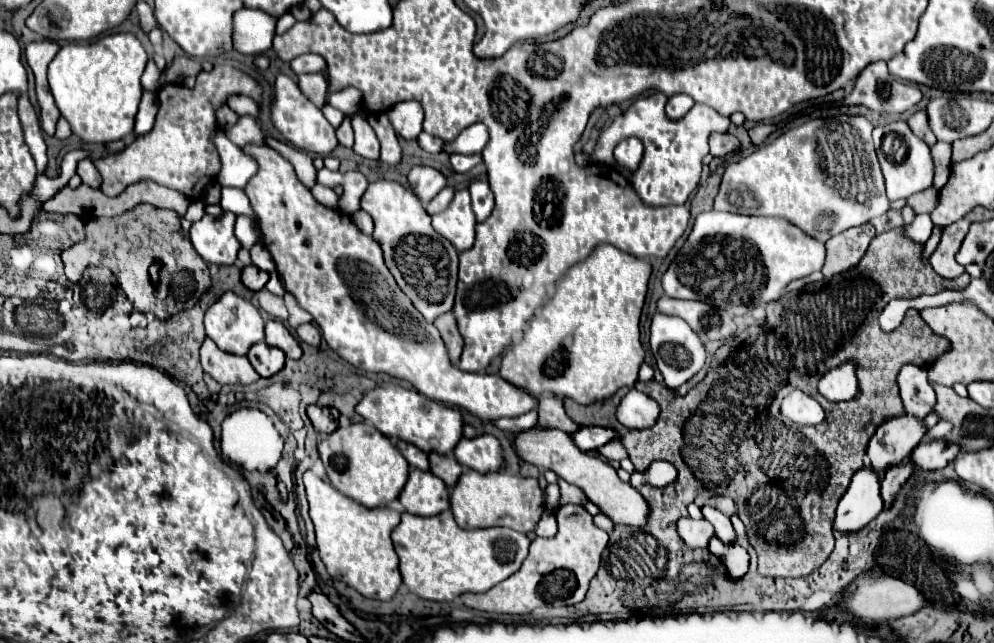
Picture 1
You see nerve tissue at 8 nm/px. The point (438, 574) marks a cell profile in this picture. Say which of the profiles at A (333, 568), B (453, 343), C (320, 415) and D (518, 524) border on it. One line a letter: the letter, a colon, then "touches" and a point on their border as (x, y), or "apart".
A: touches (395, 550)
B: apart
C: apart
D: touches (483, 527)

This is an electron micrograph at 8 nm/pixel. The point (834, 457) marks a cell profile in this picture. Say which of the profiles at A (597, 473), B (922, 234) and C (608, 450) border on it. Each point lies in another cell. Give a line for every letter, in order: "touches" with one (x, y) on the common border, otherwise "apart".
A: touches (648, 504)
B: touches (909, 238)
C: touches (623, 446)

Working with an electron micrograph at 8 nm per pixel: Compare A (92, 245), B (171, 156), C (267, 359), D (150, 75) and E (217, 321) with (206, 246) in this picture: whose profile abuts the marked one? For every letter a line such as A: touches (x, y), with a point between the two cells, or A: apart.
A: touches (196, 251)
B: apart
C: apart
D: apart
E: apart

